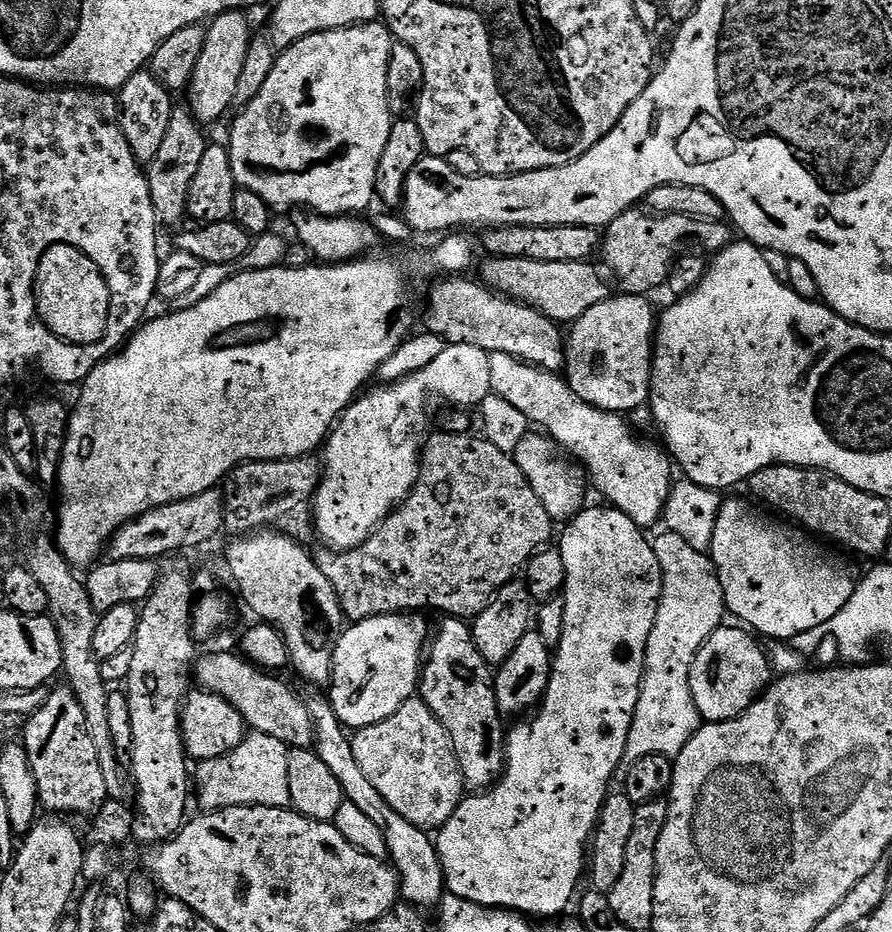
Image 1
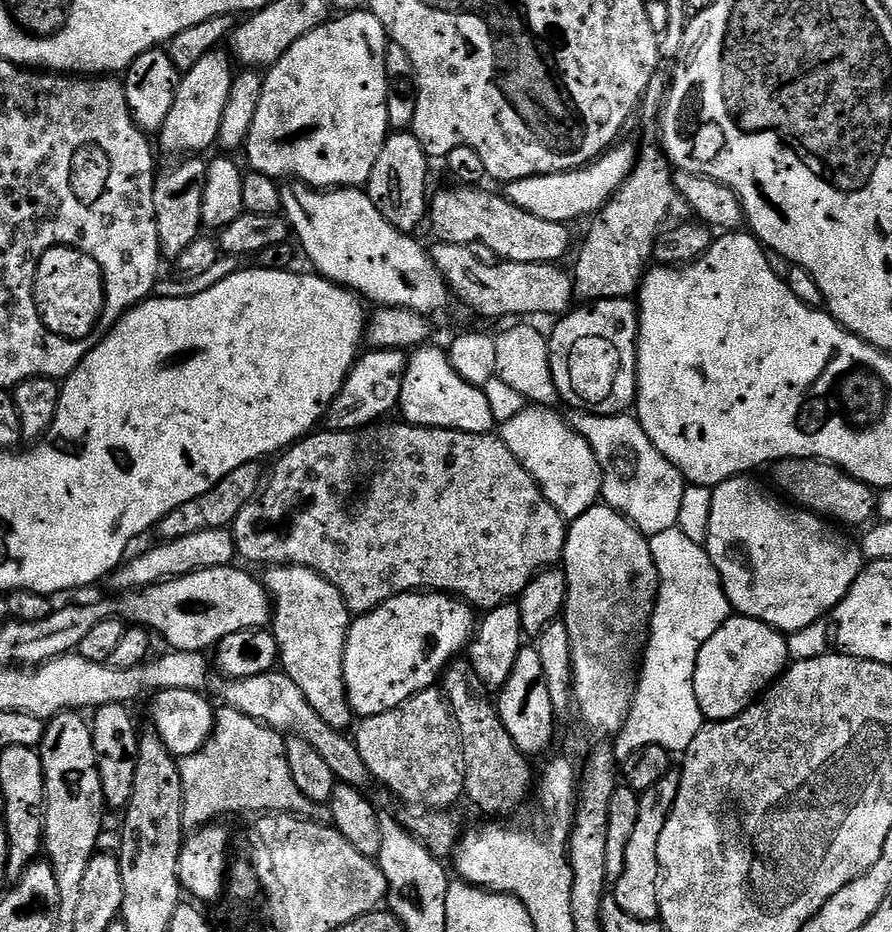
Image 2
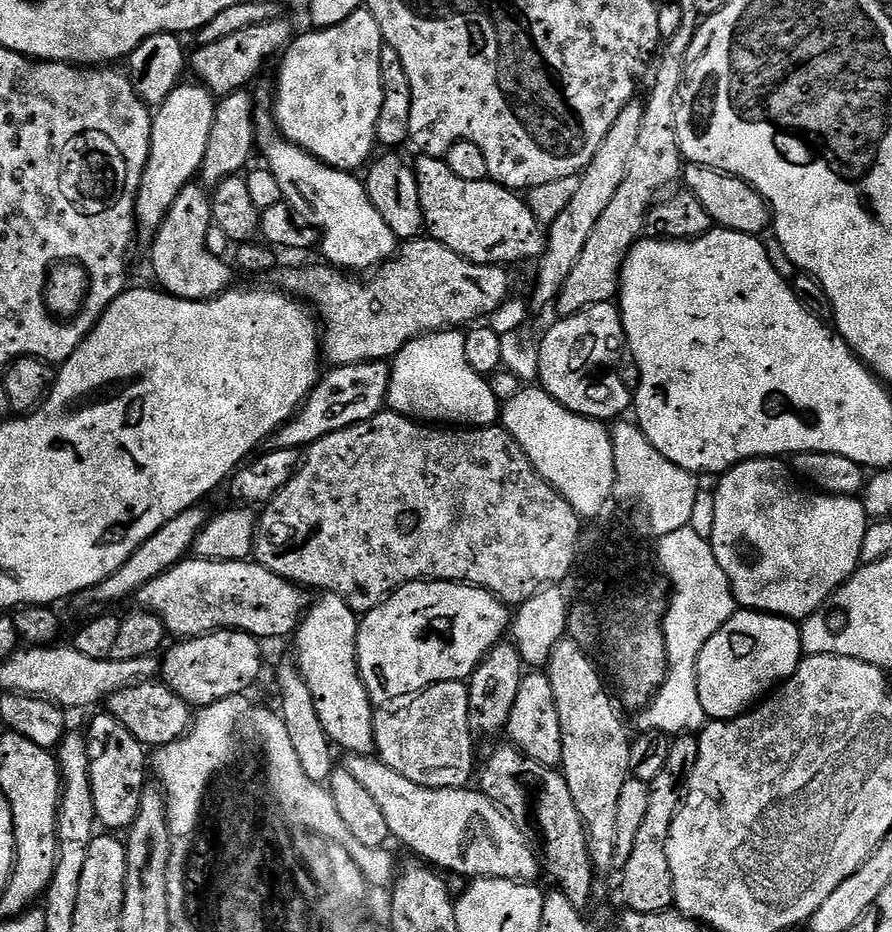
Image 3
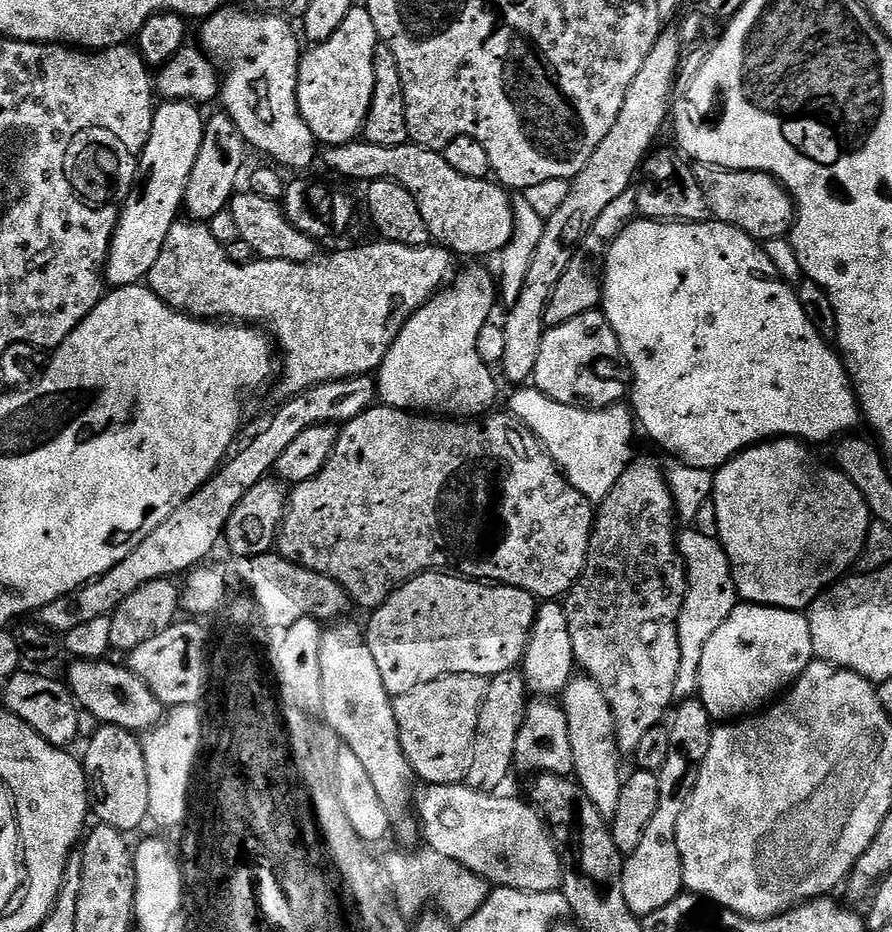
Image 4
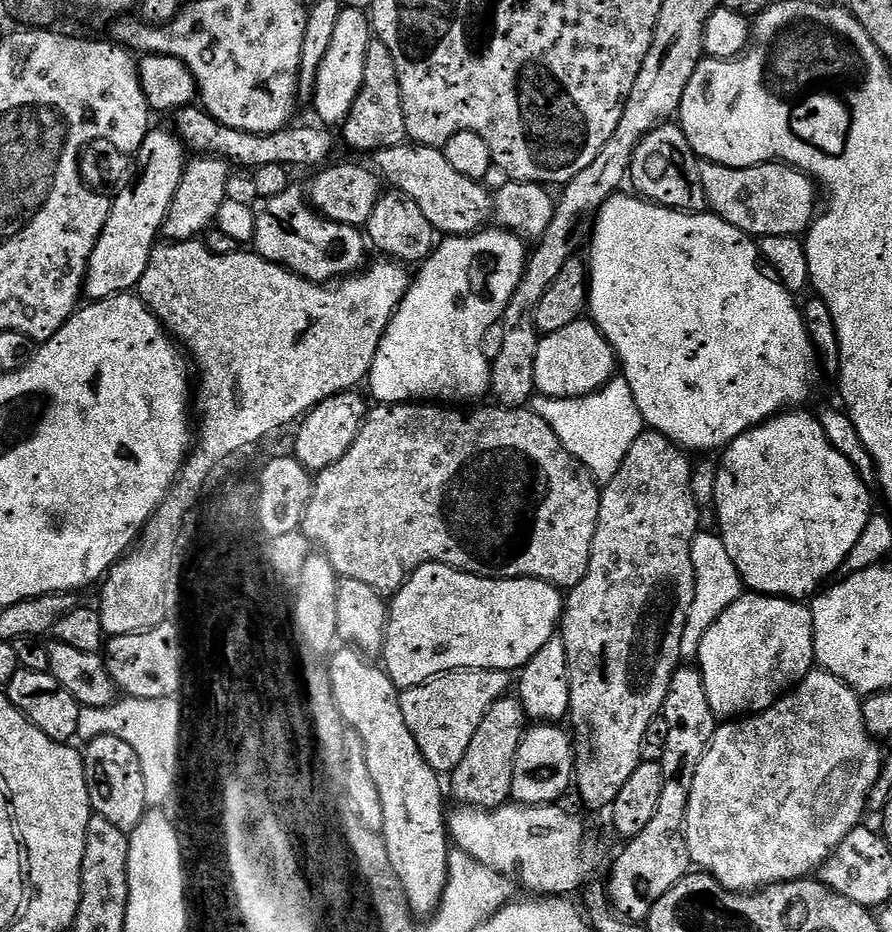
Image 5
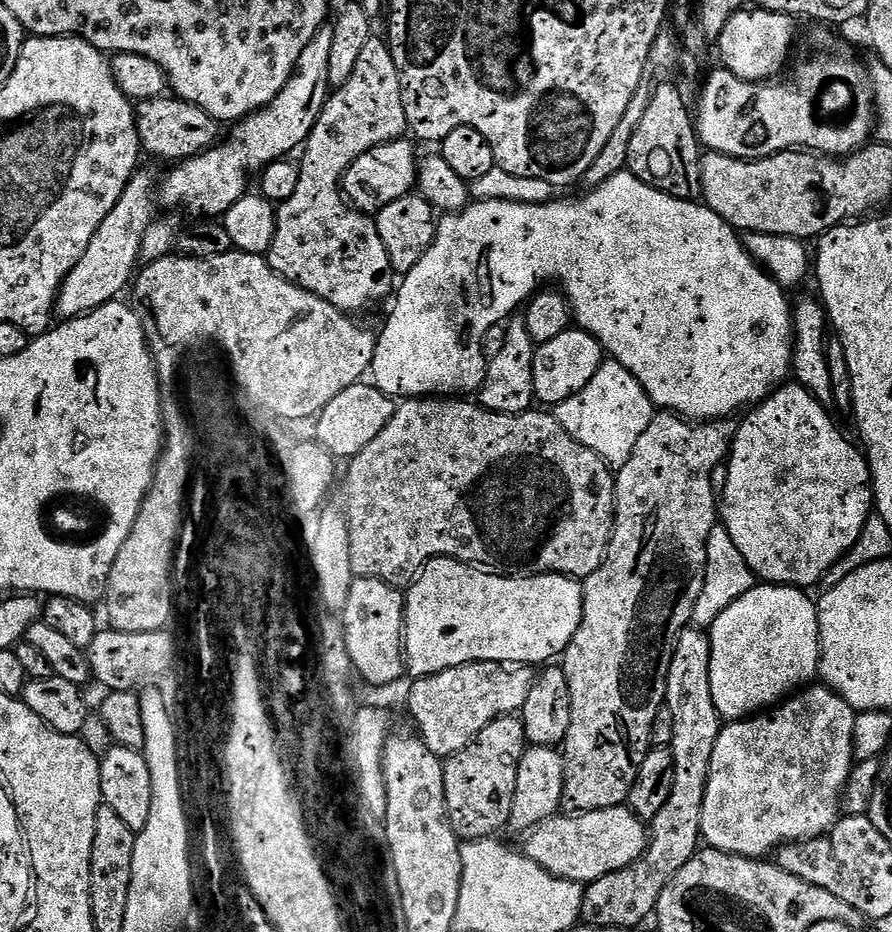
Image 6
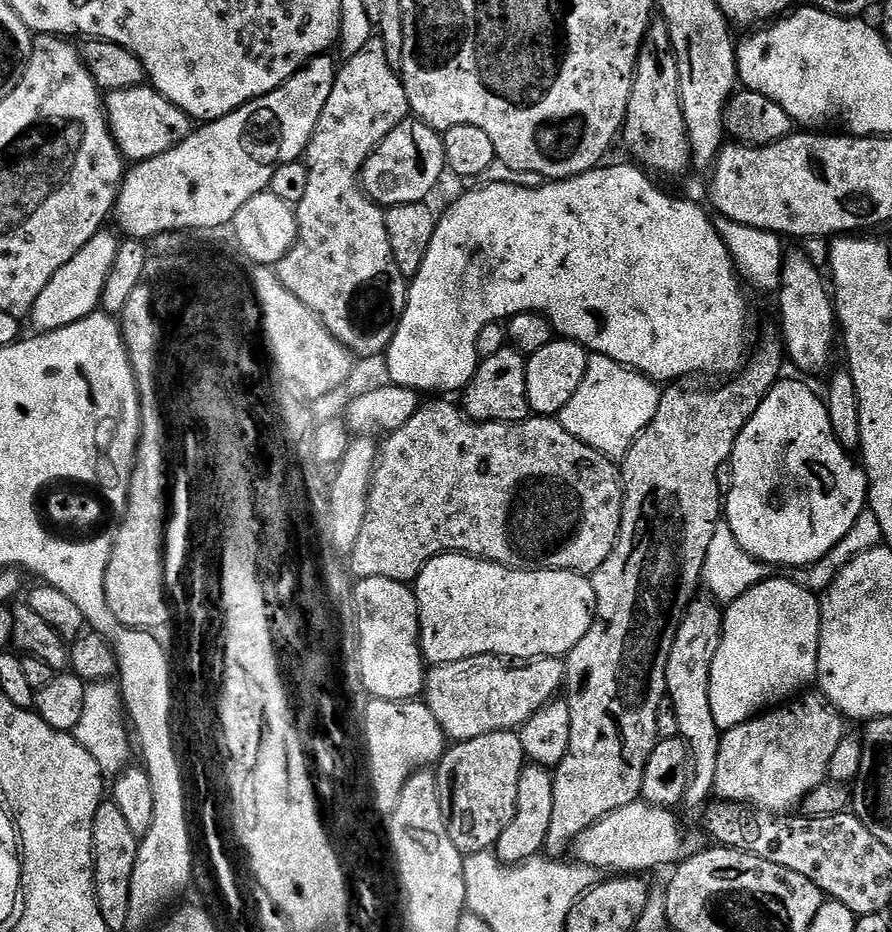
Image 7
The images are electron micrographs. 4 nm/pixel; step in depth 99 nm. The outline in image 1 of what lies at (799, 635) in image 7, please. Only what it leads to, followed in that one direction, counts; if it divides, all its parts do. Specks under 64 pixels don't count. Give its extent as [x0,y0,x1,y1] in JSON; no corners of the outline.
[690,627,774,722]

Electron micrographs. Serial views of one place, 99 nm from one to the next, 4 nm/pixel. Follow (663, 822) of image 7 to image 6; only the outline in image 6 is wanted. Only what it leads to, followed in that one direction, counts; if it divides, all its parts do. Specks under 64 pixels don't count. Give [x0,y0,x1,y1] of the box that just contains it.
[526,806,650,886]

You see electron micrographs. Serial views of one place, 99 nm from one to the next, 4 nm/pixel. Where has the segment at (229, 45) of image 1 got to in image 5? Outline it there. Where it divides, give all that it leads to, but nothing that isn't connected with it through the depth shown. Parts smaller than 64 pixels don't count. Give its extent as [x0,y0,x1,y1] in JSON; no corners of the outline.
[84,127,186,302]

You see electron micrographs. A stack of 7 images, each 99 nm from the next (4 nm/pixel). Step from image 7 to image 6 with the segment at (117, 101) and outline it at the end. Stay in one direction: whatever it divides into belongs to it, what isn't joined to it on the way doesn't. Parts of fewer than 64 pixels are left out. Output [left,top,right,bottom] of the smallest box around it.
[136,98,221,162]

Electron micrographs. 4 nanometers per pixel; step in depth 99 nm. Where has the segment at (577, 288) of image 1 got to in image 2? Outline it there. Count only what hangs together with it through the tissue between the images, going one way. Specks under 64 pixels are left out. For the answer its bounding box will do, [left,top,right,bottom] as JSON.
[430,243,574,322]

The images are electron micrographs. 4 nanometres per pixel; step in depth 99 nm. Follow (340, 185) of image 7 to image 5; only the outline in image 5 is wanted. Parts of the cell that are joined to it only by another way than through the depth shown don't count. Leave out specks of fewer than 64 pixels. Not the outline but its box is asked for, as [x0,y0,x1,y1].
[254,39,408,284]

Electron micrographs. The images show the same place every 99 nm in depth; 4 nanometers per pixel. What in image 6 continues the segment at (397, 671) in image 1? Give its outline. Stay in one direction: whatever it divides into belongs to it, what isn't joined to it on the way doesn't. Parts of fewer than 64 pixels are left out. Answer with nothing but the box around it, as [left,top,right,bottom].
[404,556,584,678]

